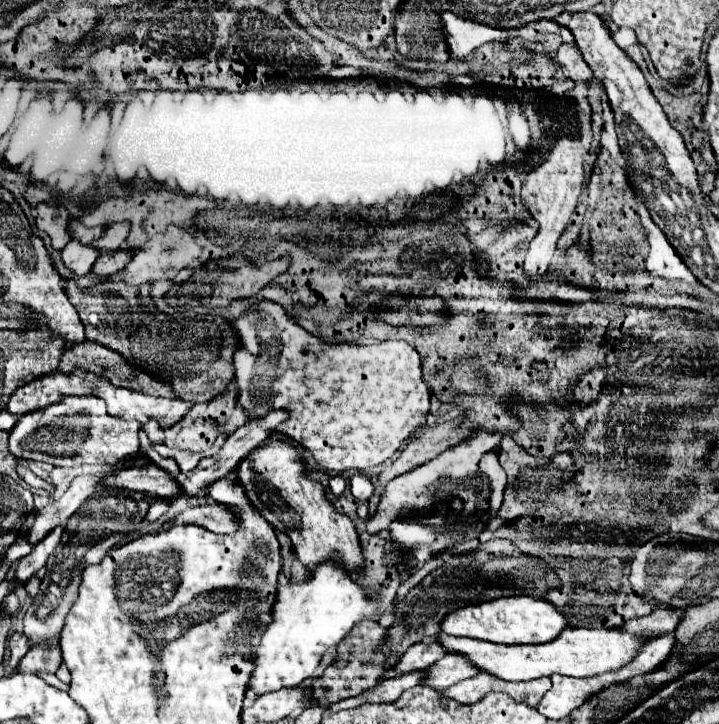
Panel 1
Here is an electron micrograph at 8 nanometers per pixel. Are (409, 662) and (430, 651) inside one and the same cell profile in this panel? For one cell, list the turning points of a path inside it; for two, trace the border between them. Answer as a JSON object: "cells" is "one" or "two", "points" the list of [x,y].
{"cells":"one","points":[[420,663]]}

